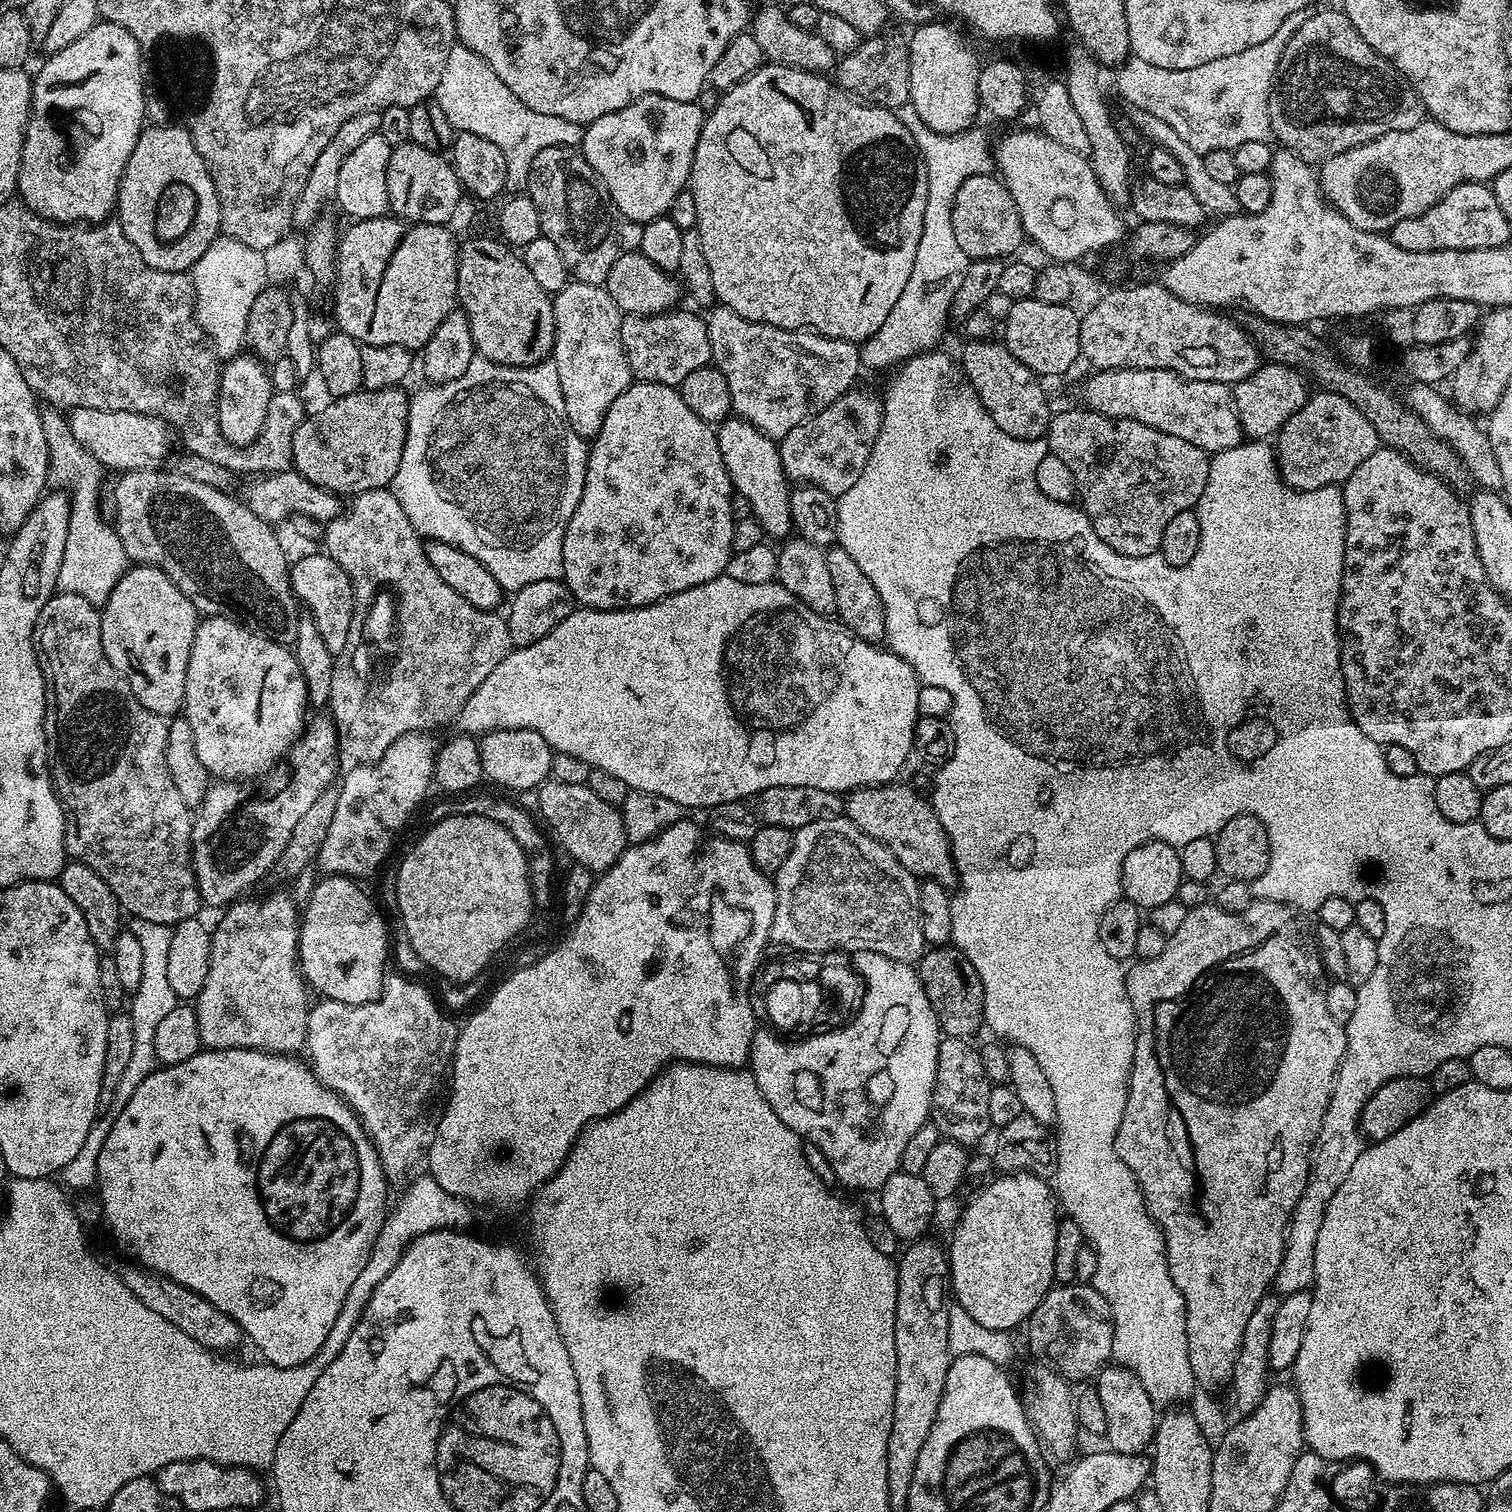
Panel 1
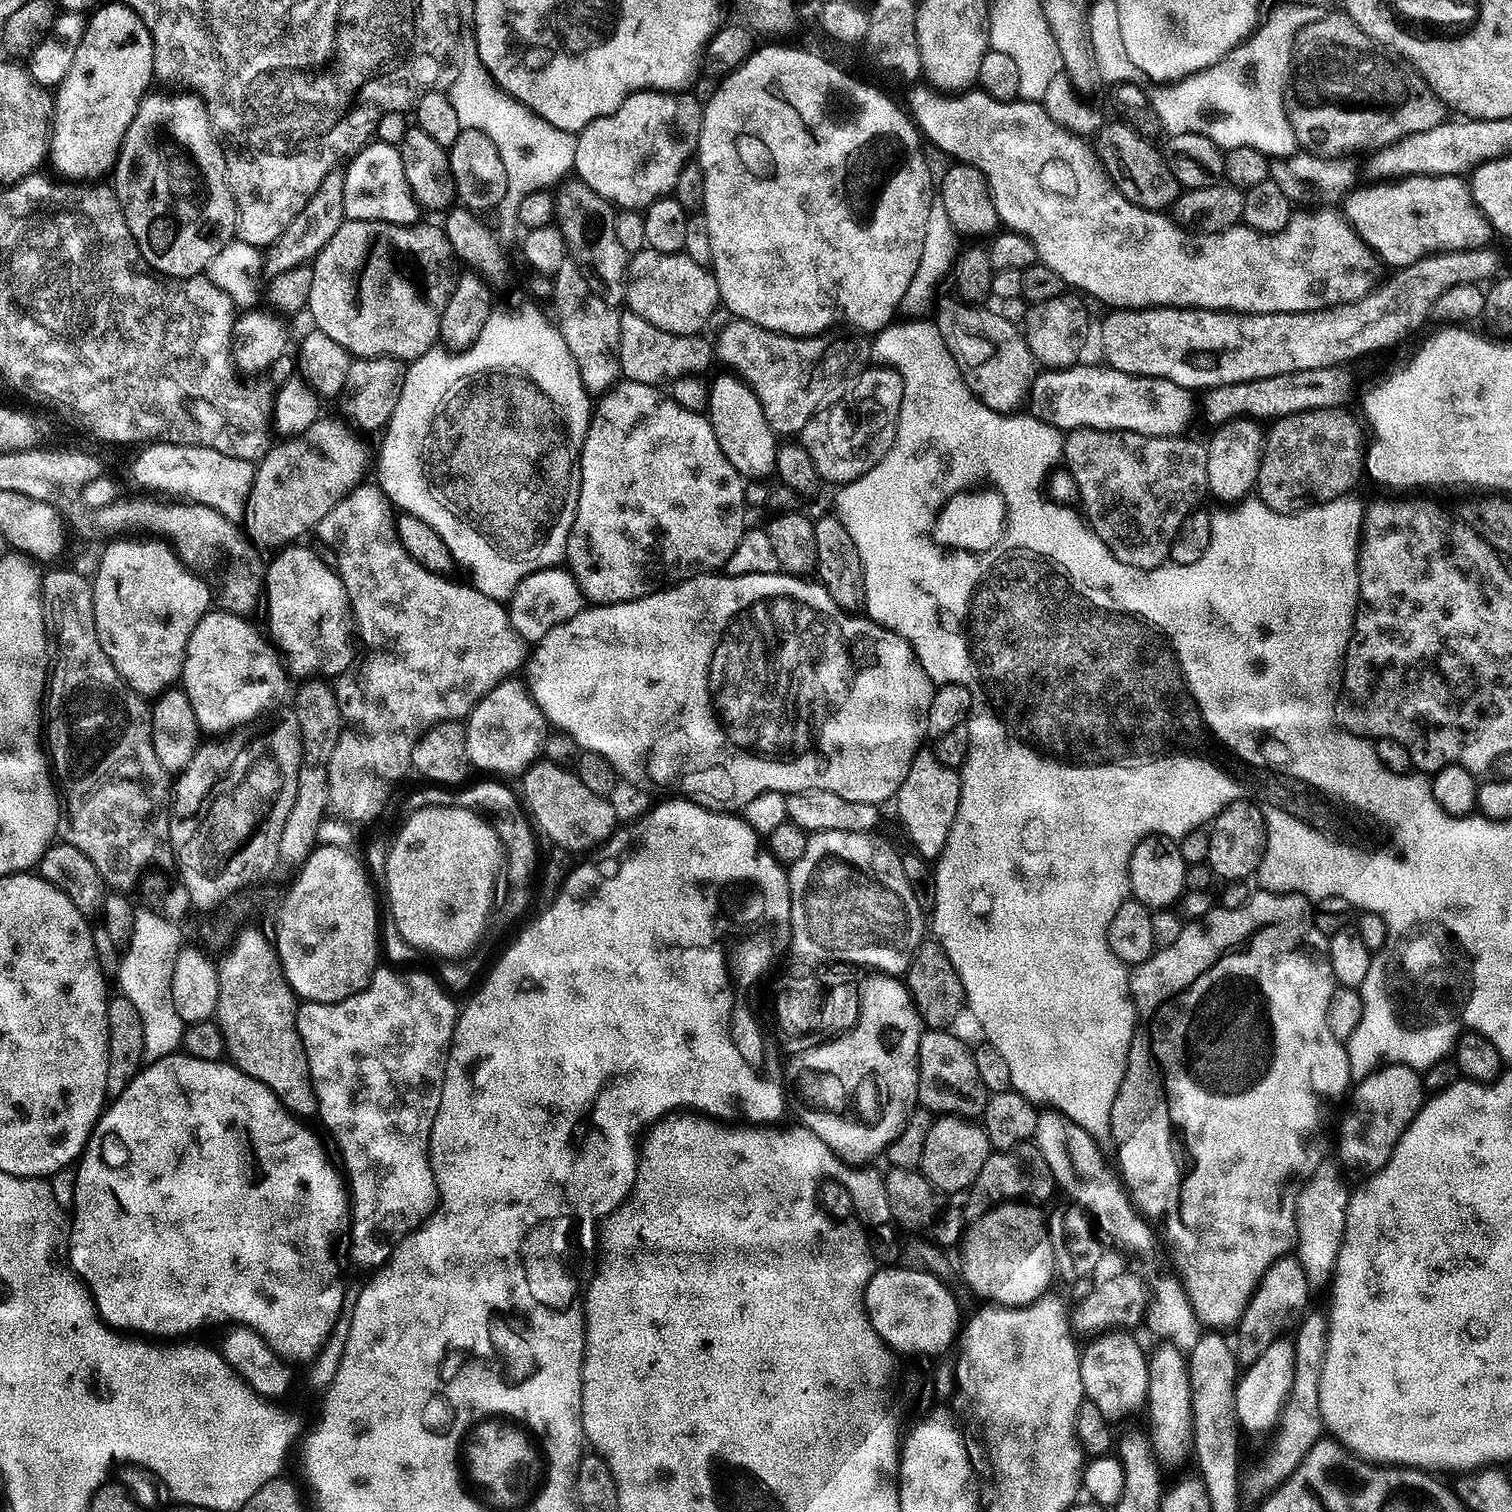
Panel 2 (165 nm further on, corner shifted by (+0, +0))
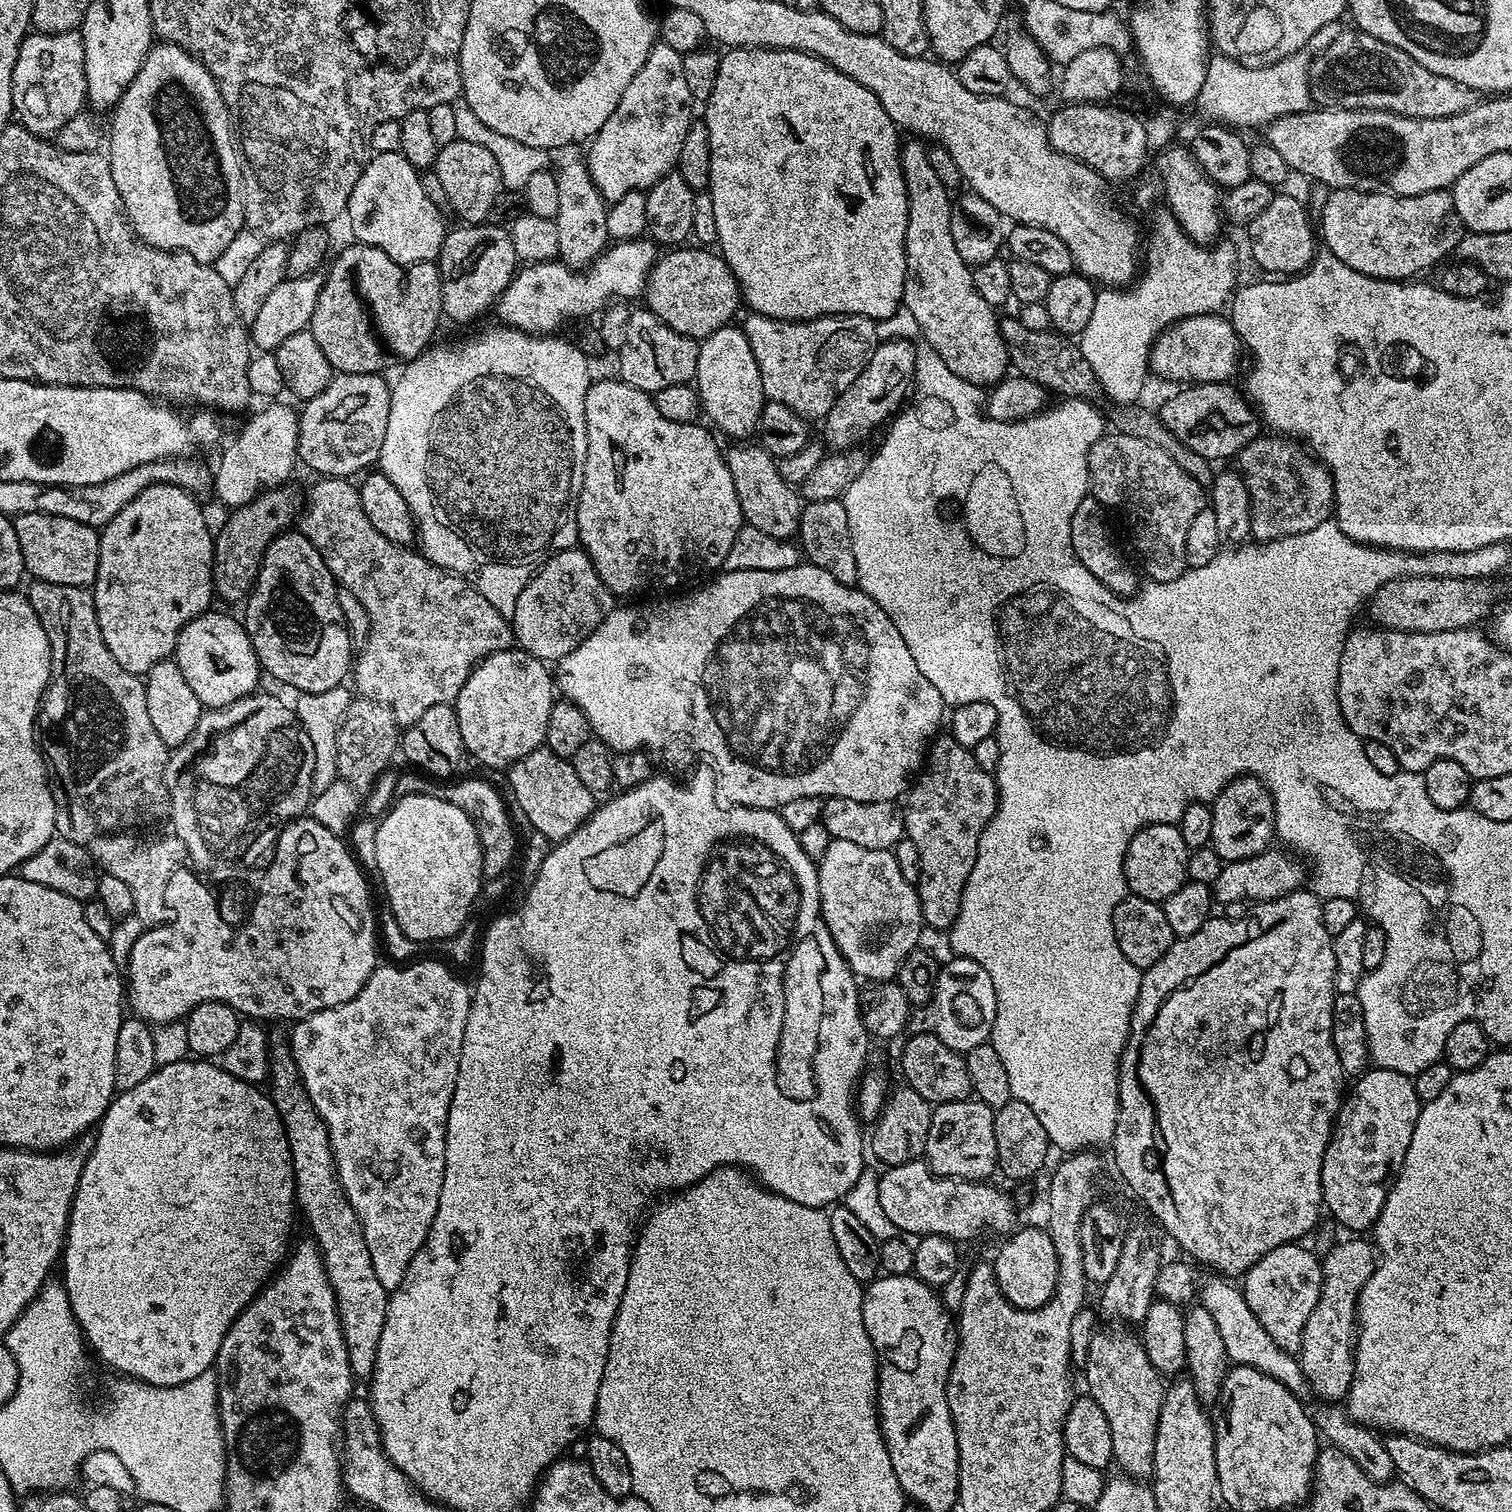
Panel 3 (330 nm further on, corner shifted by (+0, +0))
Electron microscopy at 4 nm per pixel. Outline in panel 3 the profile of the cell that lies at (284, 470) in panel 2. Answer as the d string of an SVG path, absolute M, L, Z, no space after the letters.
M277 486L267 489L241 508L229 511L228 521L214 536L214 592L224 600L240 600L251 593L256 585L256 576L260 572L260 563L264 551L270 542L282 532L287 532L297 523L302 512L302 496L289 486Z

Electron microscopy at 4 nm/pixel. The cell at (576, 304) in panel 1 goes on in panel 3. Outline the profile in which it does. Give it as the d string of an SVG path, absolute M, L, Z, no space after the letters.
M587 163L568 164L558 172L558 250L559 259L569 268L584 270L609 247L606 230L608 204L598 190Z

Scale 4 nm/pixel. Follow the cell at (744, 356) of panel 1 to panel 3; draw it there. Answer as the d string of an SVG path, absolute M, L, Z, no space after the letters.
M752 312L742 323L746 342L754 350L754 362L758 362L758 374L762 374L762 390L768 400L790 406L798 416L809 422L819 421L828 415L834 402L858 378L870 355L870 328L859 316L820 316L817 320L775 320Z

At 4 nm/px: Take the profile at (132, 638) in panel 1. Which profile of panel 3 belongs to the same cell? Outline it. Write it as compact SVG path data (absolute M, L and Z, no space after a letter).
M154 484L141 491L136 500L130 502L121 512L113 518L100 532L100 553L98 554L98 570L96 571L96 583L94 585L94 595L96 597L96 617L98 626L102 630L102 638L118 658L118 666L130 674L143 677L158 662L169 659L176 651L176 643L180 637L180 631L184 629L194 618L203 616L209 611L211 600L214 600L214 577L212 566L214 563L214 532L208 529L208 520L204 517L204 512L200 509L201 502L195 495L174 484Z

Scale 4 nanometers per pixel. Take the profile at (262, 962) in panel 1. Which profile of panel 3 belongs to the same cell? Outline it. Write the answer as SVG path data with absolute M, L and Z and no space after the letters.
M280 1032L271 1033L267 1049L270 1069L270 1095L272 1104L278 1110L288 1149L292 1159L292 1171L296 1177L295 1203L304 1211L312 1227L311 1239L320 1250L324 1269L330 1286L336 1295L336 1309L340 1315L340 1329L346 1342L348 1361L353 1377L371 1377L378 1350L378 1338L382 1338L384 1312L388 1308L389 1289L378 1282L374 1274L374 1262L370 1262L370 1250L362 1230L362 1222L350 1206L336 1169L336 1159L330 1146L326 1122L306 1094L300 1080L300 1071L292 1057L292 1045Z

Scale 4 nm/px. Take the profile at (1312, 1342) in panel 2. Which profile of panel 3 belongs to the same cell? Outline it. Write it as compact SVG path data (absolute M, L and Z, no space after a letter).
M1364 1238L1348 1239L1352 1240L1344 1240L1341 1244L1340 1241L1333 1243L1332 1247L1323 1253L1324 1281L1322 1282L1322 1290L1318 1298L1318 1306L1314 1306L1310 1318L1306 1318L1302 1346L1298 1353L1300 1365L1308 1379L1311 1395L1313 1397L1316 1395L1320 1402L1340 1402L1348 1395L1348 1387L1352 1385L1352 1375L1356 1369L1356 1353L1354 1351L1354 1337L1358 1331L1356 1307L1360 1301L1362 1286L1366 1286L1366 1282L1372 1276L1372 1271L1378 1263L1377 1249L1369 1241L1368 1245Z

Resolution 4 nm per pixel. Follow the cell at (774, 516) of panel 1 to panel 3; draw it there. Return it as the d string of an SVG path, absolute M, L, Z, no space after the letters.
M739 327L720 328L705 340L699 341L698 370L694 387L700 393L700 407L722 431L732 438L748 438L760 427L760 415L766 403L762 390L762 374L754 362L754 350L746 342L746 334Z

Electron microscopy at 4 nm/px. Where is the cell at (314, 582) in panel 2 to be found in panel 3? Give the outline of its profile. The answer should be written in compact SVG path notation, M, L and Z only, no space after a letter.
M289 530L282 532L270 542L270 546L264 551L264 557L260 563L260 572L256 576L256 585L247 597L246 603L243 605L244 616L242 615L242 623L248 632L250 642L256 651L256 659L259 660L261 669L265 673L268 672L276 680L281 680L284 684L289 684L292 688L297 688L297 693L305 692L325 692L326 690L334 690L341 687L345 683L344 679L349 679L350 673L354 668L354 647L348 634L348 628L344 622L342 610L339 608L338 598L336 597L337 583L332 579L330 570L326 566L326 562L322 558L322 554L313 544L308 541L307 536L300 530Z

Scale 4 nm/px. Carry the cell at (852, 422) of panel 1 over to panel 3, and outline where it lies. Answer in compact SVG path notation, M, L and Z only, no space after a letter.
M885 340L877 343L871 349L868 361L865 362L864 369L860 371L858 378L854 378L850 387L834 402L828 415L823 417L823 443L832 450L863 445L864 439L880 423L883 425L889 419L888 412L896 414L901 411L902 405L909 395L910 385L915 381L917 371L916 350L909 341Z

